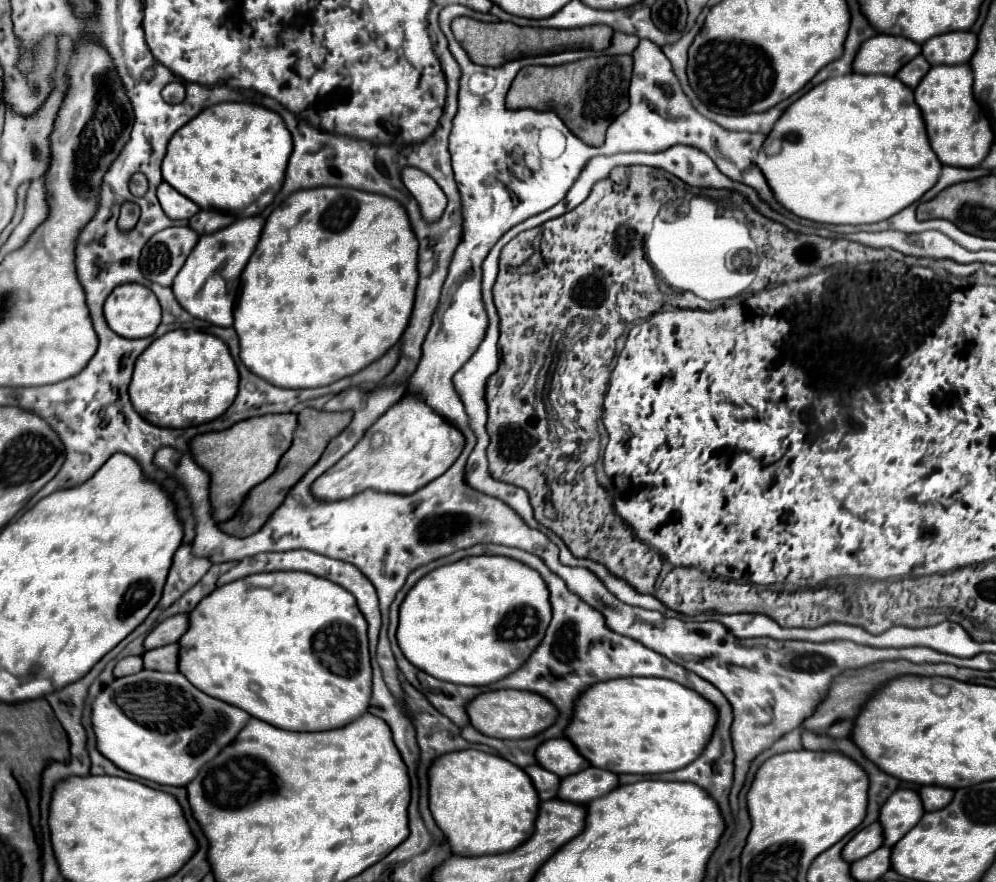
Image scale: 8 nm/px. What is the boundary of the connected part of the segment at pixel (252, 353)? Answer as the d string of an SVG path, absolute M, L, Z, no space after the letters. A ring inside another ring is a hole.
M309 188L293 192L279 208L275 208L263 228L261 240L247 262L243 276L239 298L235 306L235 328L241 342L241 362L259 378L279 386L279 388L317 388L327 386L343 376L351 376L377 358L381 358L403 334L409 324L411 308L415 302L415 288L417 288L417 238L411 230L409 216L405 208L383 194L371 194L351 188Z

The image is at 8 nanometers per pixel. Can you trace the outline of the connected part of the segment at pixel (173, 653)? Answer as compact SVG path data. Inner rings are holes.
M177 644L149 650L143 654L143 668L157 670L157 672L175 672L177 670L177 656L179 656Z

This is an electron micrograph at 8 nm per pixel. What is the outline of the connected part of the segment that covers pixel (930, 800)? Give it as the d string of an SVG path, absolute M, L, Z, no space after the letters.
M921 786L919 788L919 798L927 812L947 806L951 802L951 796L953 796L953 790L949 790L949 788L939 788L939 786Z

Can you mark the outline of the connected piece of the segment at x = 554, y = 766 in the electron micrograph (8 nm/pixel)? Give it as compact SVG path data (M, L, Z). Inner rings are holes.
M557 738L557 740L545 740L537 750L535 750L535 760L541 768L557 774L559 778L565 778L569 774L581 772L587 768L587 760L575 752L571 742L567 738Z

